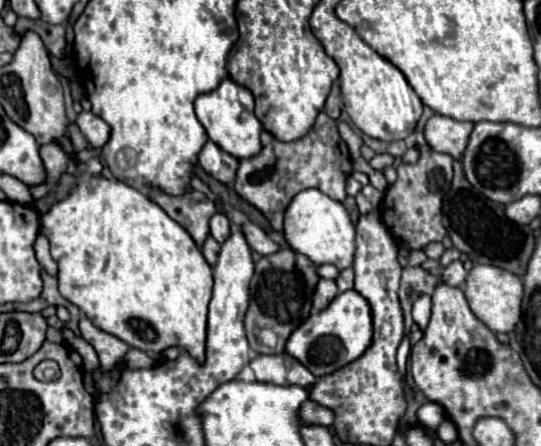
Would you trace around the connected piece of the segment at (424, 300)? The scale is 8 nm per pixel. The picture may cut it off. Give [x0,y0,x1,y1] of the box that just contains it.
[412,297,430,329]

